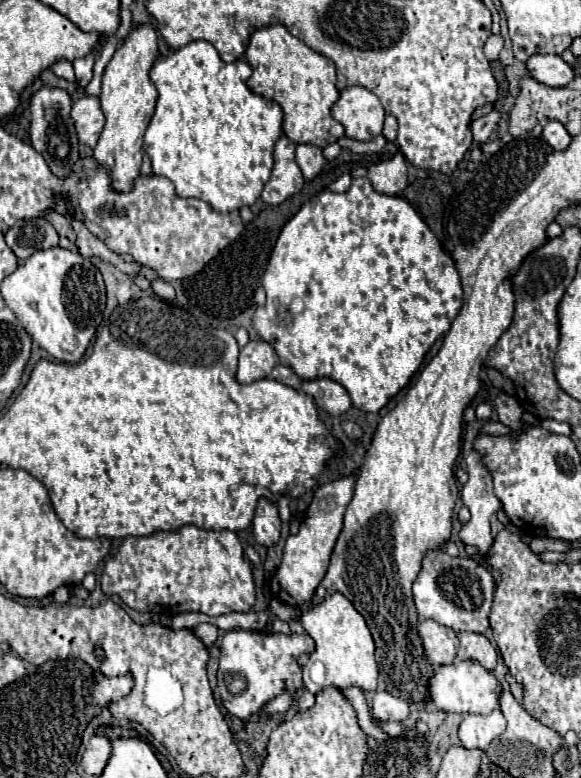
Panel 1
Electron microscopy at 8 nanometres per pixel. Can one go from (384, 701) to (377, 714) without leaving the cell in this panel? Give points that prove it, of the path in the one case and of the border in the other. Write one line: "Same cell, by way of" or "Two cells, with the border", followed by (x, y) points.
Same cell, by way of (377, 705)

